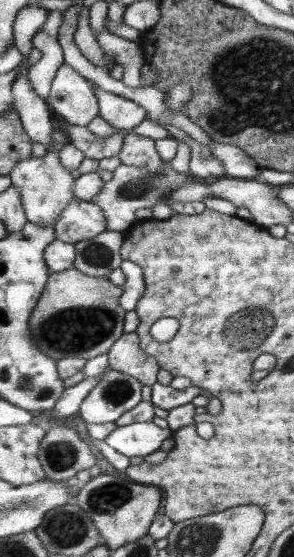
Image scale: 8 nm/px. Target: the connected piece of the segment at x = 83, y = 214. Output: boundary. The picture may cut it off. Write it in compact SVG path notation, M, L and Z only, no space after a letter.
M73 198L54 225L56 239L75 244L106 230L106 217L93 202Z

